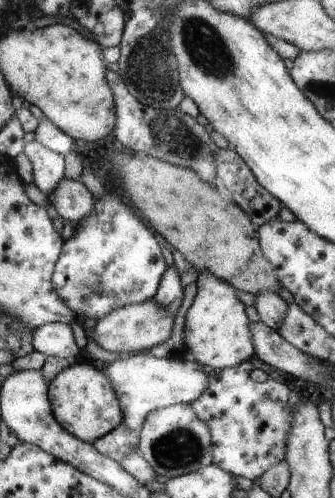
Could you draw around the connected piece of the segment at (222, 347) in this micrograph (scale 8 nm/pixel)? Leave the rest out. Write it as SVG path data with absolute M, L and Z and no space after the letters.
M206 271L201 273L191 296L194 302L192 302L192 306L190 306L186 313L184 340L186 351L182 354L183 358L188 361L200 362L200 364L210 368L213 372L224 370L228 366L236 367L240 362L248 361L248 358L252 358L254 342L253 333L250 332L250 321L253 315L244 312L244 304L236 298L237 291L230 282L226 282L222 278L218 278L218 276L214 276Z

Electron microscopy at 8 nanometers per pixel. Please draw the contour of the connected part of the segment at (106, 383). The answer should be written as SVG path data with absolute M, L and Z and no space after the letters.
M74 362L68 368L64 368L49 382L49 396L58 424L72 436L87 443L92 443L125 424L125 413L122 412L121 401L114 392L114 384L108 380L108 376L98 364Z

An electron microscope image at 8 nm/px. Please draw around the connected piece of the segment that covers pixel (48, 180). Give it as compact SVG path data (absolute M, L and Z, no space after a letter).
M36 140L26 143L23 152L32 164L33 183L46 196L50 196L65 177L64 155L46 148Z

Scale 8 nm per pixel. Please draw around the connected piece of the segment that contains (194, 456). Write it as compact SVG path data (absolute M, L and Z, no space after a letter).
M178 403L148 412L140 426L139 451L152 470L166 478L176 478L214 465L213 437L206 422L198 418L190 404Z

